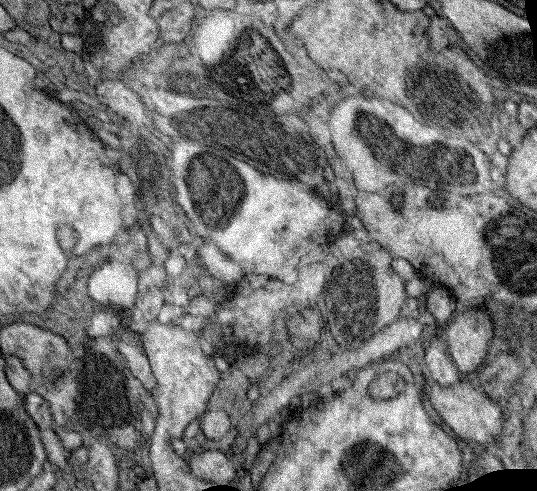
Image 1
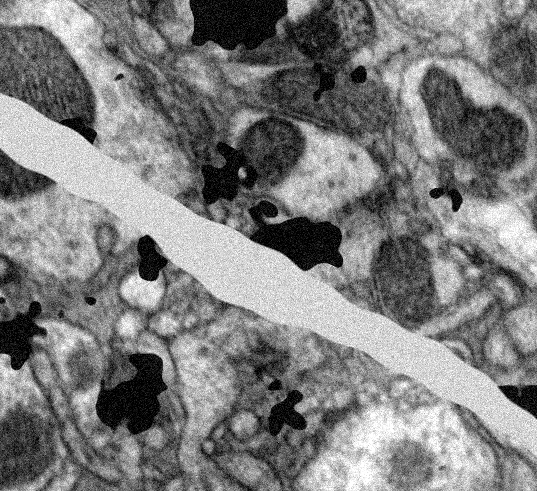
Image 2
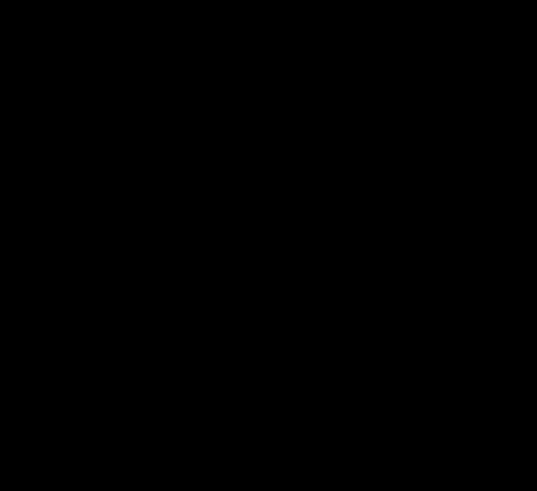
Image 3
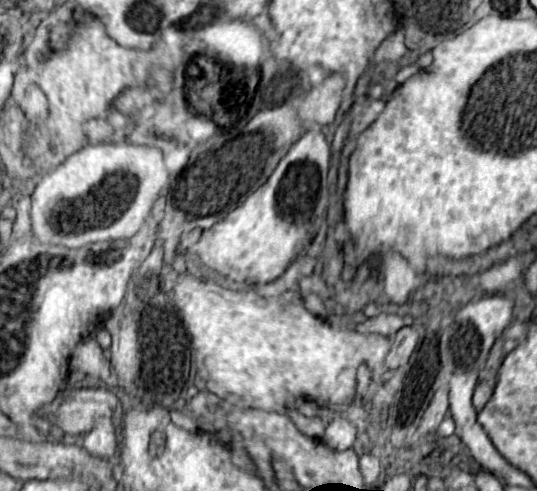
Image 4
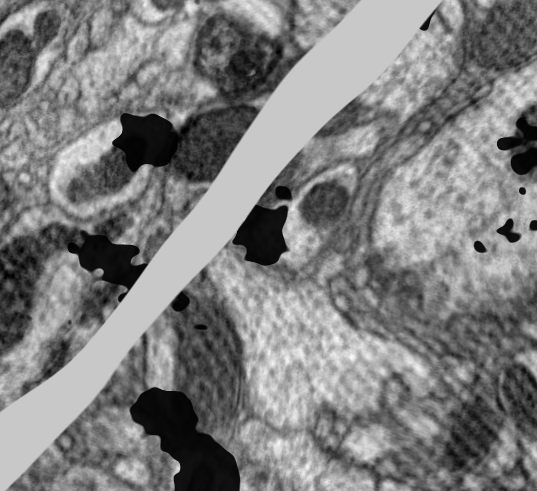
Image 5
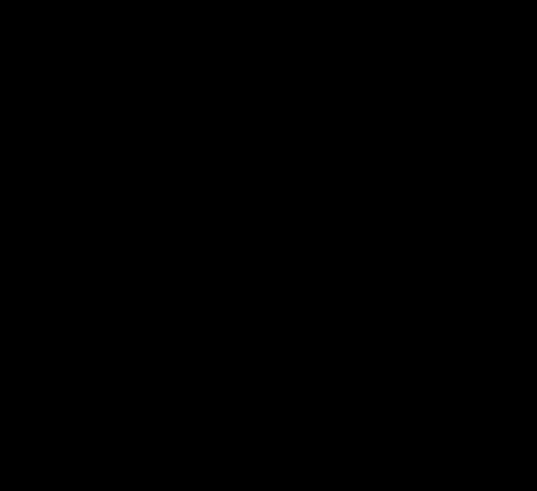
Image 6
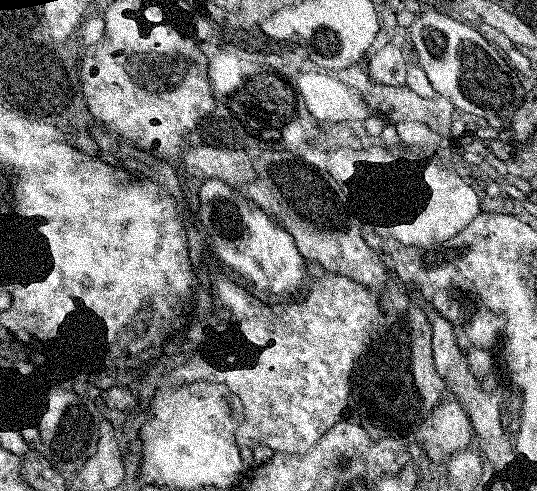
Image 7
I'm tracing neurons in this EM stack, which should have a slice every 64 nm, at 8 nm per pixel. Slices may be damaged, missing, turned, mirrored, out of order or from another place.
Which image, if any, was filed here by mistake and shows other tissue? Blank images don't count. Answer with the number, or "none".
none

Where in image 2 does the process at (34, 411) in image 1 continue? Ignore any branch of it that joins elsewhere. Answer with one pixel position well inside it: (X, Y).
(59, 401)

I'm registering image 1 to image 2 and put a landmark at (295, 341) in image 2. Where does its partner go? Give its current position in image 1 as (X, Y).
(267, 334)

